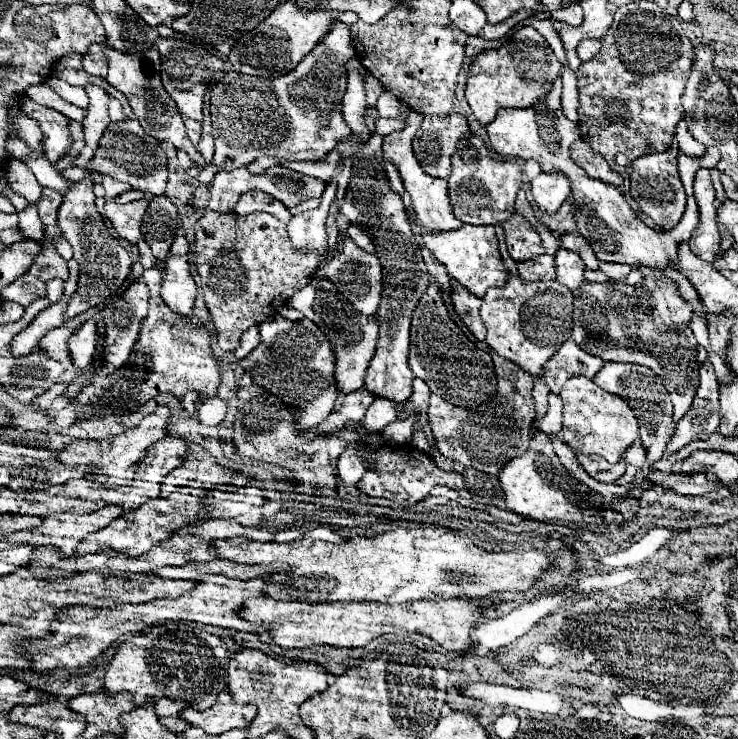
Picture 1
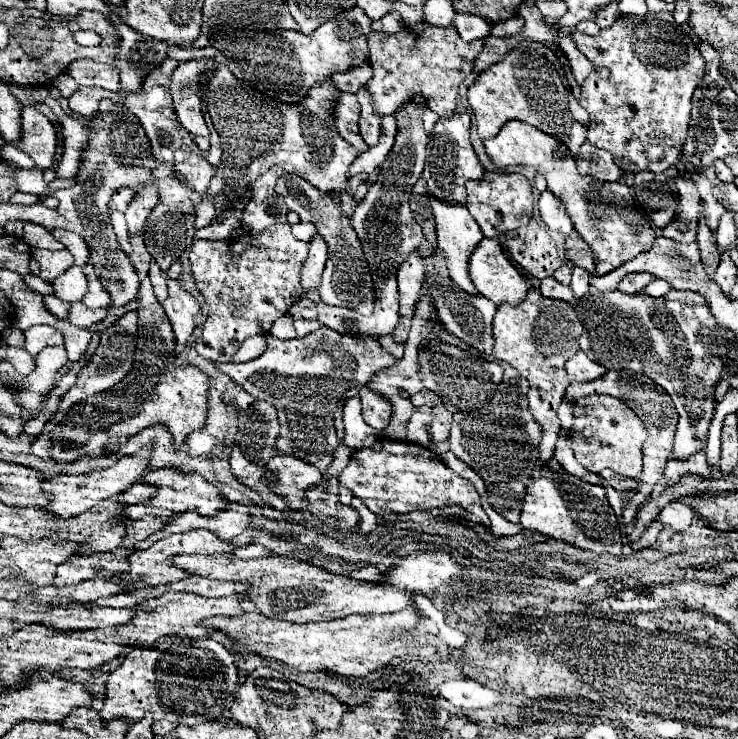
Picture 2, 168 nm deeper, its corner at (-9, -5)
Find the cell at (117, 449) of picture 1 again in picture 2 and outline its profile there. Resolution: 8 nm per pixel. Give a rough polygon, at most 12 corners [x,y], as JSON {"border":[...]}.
{"border":[[146,446],[88,476],[54,476],[42,510],[54,518],[84,514],[128,490],[146,472]]}

